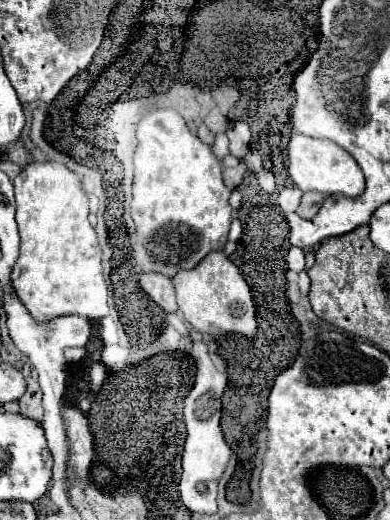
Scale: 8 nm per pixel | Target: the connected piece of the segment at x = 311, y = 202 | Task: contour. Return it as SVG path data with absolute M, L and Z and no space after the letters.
M319 191L303 193L303 197L301 197L301 205L297 207L299 217L303 217L303 219L311 219L311 217L319 211L319 207L323 205L323 199L325 199L325 195L321 195Z

